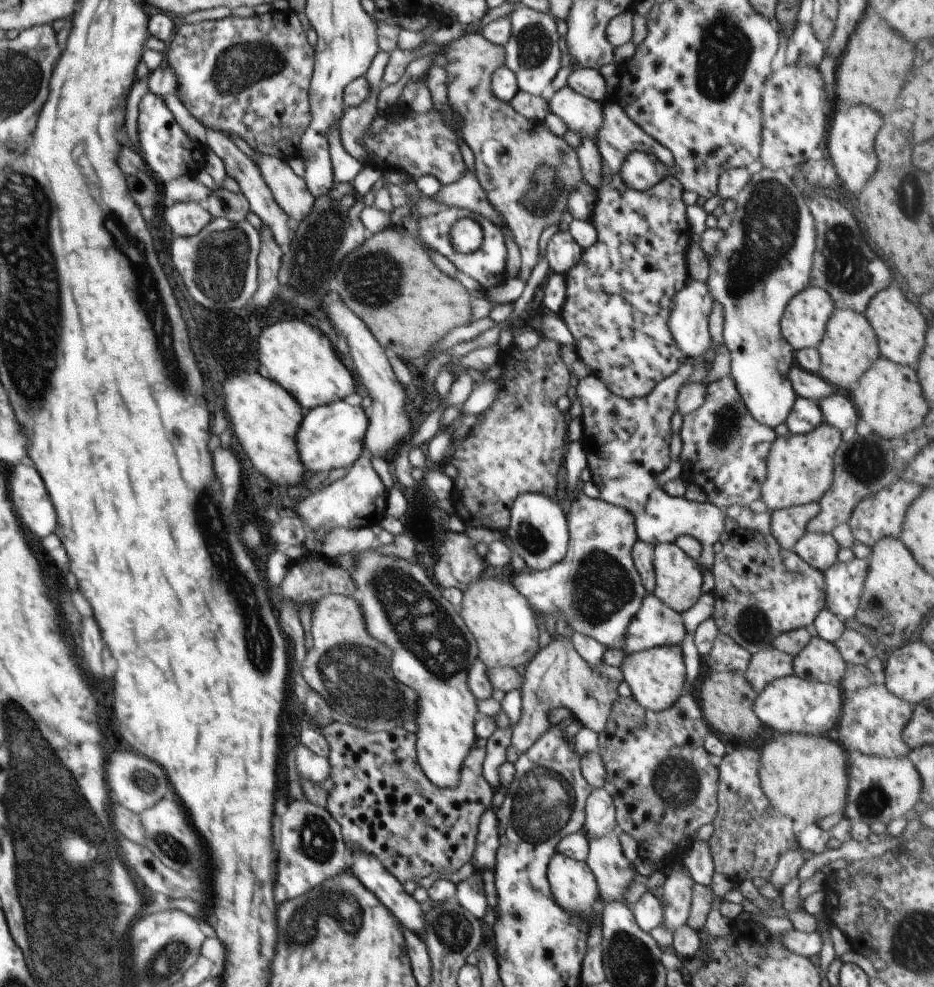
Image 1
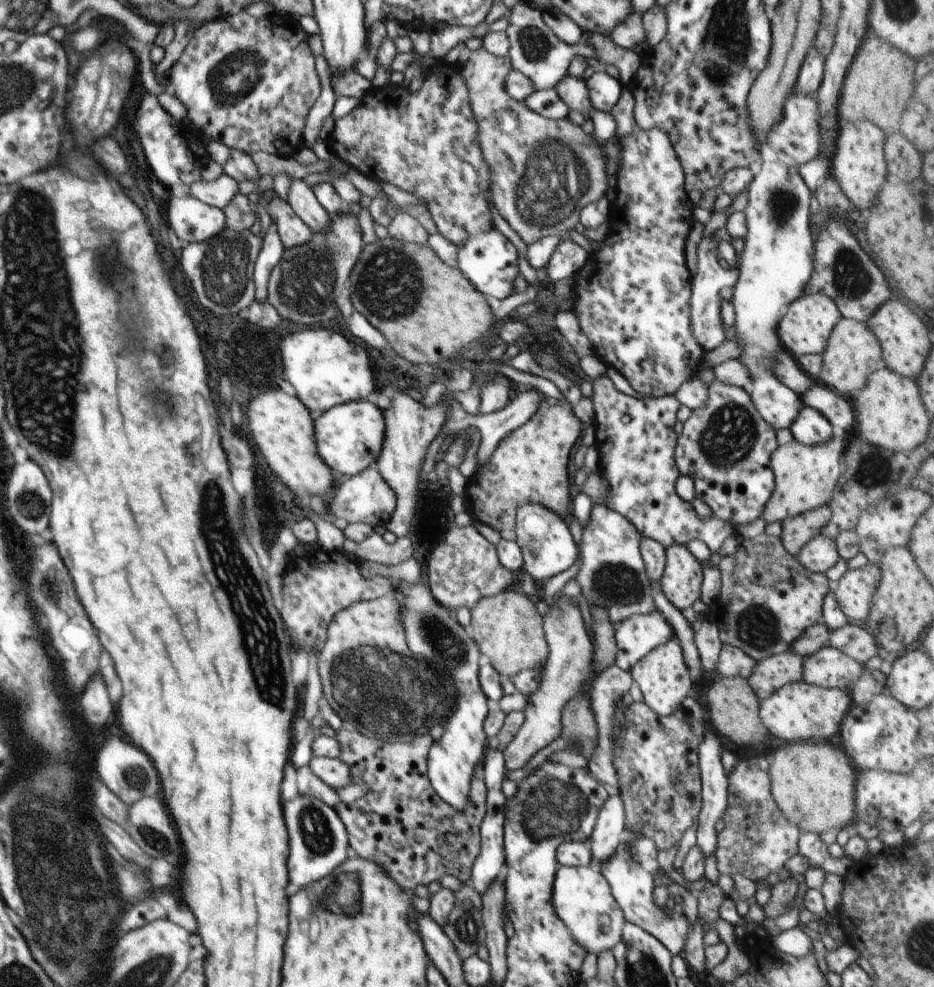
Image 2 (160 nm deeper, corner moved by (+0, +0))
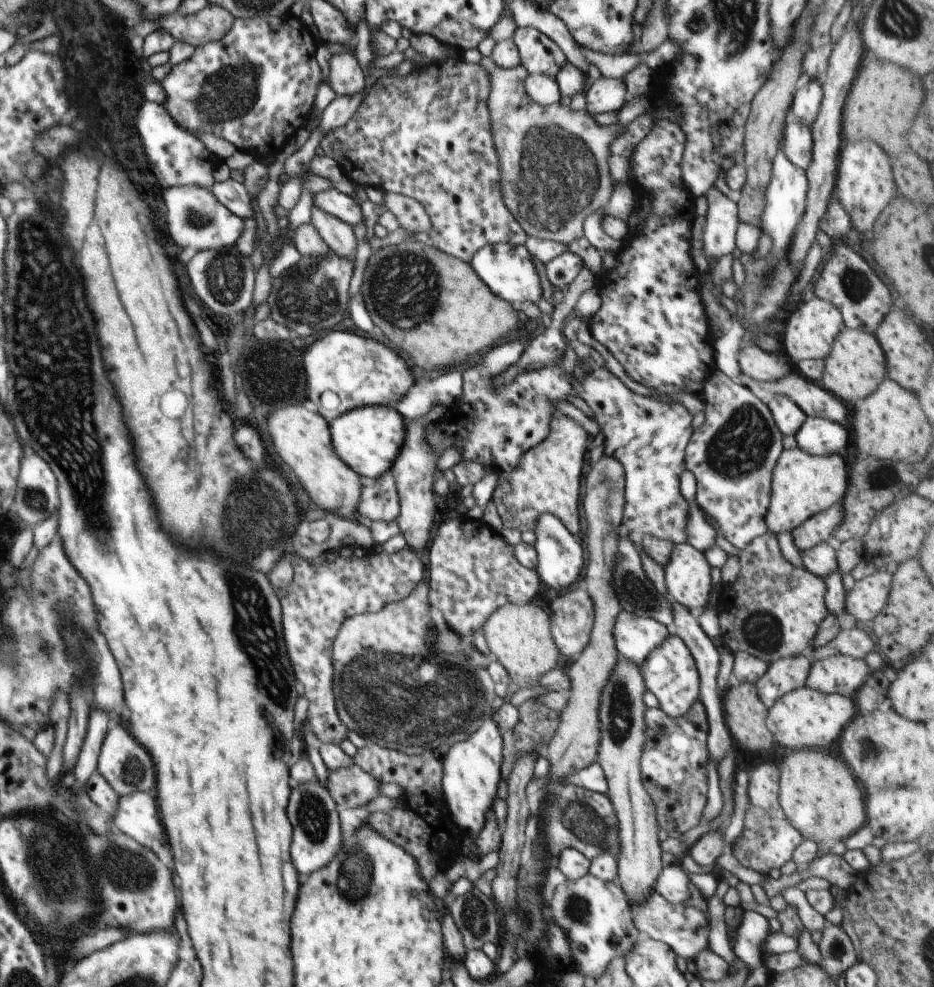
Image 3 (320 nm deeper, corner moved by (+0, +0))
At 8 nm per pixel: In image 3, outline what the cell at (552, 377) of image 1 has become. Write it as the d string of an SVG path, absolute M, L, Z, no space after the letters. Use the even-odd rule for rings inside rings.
M555 412L550 423L549 435L537 446L522 455L521 463L512 472L499 473L498 487L494 492L492 500L497 506L504 528L514 528L520 532L535 530L540 515L545 513L559 518L566 528L578 536L580 532L580 514L578 513L578 500L580 500L580 476L582 476L582 464L584 454L590 449L592 436L587 430L579 425L574 419Z

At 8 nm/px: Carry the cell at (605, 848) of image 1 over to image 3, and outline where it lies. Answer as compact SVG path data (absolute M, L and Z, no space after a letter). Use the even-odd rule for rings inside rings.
M654 892L639 905L631 905L631 912L640 933L667 944L677 956L695 960L702 951L710 950L708 934L712 927L709 917L694 906L675 906L660 893Z

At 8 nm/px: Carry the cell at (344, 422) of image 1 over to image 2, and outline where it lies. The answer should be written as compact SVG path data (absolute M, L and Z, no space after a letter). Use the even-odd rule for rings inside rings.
M369 400L336 405L315 419L318 452L340 479L354 476L376 464L385 442L385 432L383 412Z

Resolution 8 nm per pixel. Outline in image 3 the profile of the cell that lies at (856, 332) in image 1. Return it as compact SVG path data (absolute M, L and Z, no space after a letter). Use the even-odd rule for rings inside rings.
M846 326L824 361L825 369L820 384L848 404L858 404L870 396L887 376L885 354L875 335Z

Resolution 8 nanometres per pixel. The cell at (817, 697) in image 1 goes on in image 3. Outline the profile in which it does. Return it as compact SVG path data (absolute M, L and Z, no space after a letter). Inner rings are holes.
M810 687L789 692L769 709L766 726L774 735L776 744L786 748L834 749L842 730L858 714L853 698L839 694L826 694Z

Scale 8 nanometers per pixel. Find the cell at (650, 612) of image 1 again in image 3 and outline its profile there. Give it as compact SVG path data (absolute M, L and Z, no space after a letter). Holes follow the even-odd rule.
M622 610L614 623L613 635L620 655L640 666L646 657L673 631L656 619Z

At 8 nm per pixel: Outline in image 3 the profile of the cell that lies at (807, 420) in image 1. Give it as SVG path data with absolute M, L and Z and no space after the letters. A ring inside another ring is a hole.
M808 417L795 438L798 447L803 451L825 457L844 452L848 433L837 422L820 417Z

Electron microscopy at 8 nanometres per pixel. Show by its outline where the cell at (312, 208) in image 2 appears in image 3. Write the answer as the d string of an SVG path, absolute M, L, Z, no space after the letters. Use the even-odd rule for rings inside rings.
M316 206L312 210L311 223L317 228L322 240L326 242L334 254L345 259L352 259L354 262L358 240L352 225Z

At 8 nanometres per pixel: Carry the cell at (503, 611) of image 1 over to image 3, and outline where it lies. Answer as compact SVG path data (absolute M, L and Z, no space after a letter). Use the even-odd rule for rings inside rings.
M508 603L491 614L483 626L491 657L507 670L519 688L534 688L541 678L558 666L560 651L551 633L551 618L546 610L536 604L515 605Z

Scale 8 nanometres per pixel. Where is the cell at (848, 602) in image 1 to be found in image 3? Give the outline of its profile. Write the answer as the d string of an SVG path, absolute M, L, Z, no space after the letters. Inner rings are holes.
M884 571L856 581L846 595L845 610L852 614L860 626L869 627L872 621L882 613L891 591L893 576Z

